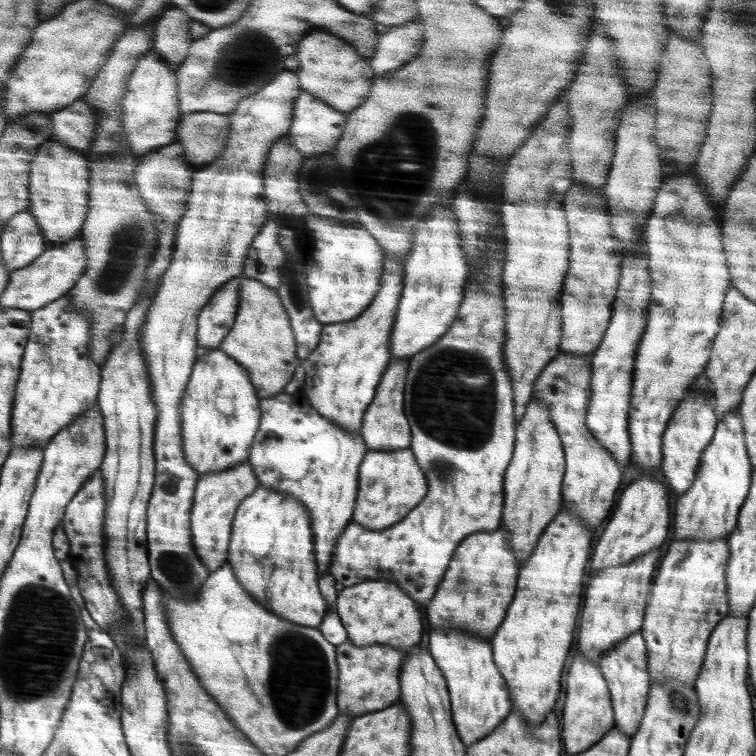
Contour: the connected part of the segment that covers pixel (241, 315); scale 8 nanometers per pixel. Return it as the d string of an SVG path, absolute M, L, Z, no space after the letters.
M246 276L241 283L243 286L241 286L238 316L220 348L248 369L258 395L263 400L282 392L282 388L290 382L300 360L296 354L296 342L290 328L290 318L286 314L286 309L282 308L277 290Z

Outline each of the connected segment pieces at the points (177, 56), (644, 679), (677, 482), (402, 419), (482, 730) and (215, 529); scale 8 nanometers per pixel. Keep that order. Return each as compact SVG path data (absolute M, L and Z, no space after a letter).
M171 6L158 18L155 48L168 65L180 70L188 60L195 38L192 36L192 16L179 7Z
M636 631L615 648L608 649L601 661L600 667L604 678L612 682L611 702L616 702L616 729L624 731L630 738L639 732L639 726L647 710L651 684L646 658L646 645L642 631Z
M701 374L696 381L696 390L688 394L688 402L676 410L676 418L672 418L672 426L667 426L668 434L664 434L664 466L661 466L664 478L667 478L668 486L671 486L672 496L680 496L688 492L699 472L699 466L703 458L704 449L711 445L715 436L718 415L714 414L714 398L706 398L704 392L708 390L708 384L712 378Z
M411 357L392 358L392 366L388 365L388 374L384 382L380 382L380 394L375 394L372 410L368 410L368 418L363 418L360 434L366 440L369 451L394 451L407 449L411 445L411 423L407 419L403 406L403 394L406 392L406 380L410 369Z
M454 627L432 629L428 642L435 662L447 680L458 736L462 743L470 746L506 720L504 716L510 714L513 704L508 685L492 658L492 643Z
M248 460L222 472L208 473L201 477L192 514L192 532L196 550L207 563L211 573L223 567L230 555L231 533L234 532L235 514L246 497L259 487L259 477Z

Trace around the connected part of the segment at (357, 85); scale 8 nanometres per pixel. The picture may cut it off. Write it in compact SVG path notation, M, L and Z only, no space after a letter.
M312 29L312 32L308 32L307 36L300 41L295 56L300 62L295 73L303 90L312 93L336 110L348 114L359 108L371 94L371 86L376 78L372 70L372 62L336 34L326 29Z

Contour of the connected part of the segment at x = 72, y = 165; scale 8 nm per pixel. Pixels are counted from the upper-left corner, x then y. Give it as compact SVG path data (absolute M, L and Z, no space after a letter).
M58 139L46 141L33 159L30 183L30 211L39 218L47 248L73 241L83 233L91 213L91 161L74 147Z

